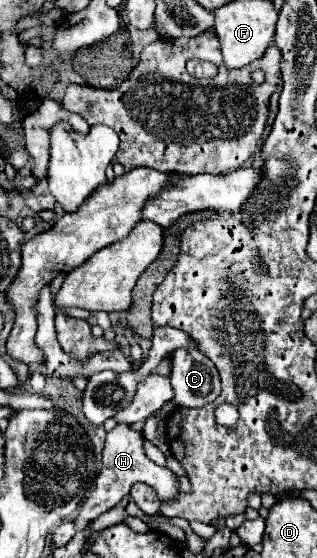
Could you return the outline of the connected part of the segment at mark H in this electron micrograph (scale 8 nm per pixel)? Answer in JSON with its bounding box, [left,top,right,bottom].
[75,424,179,530]

